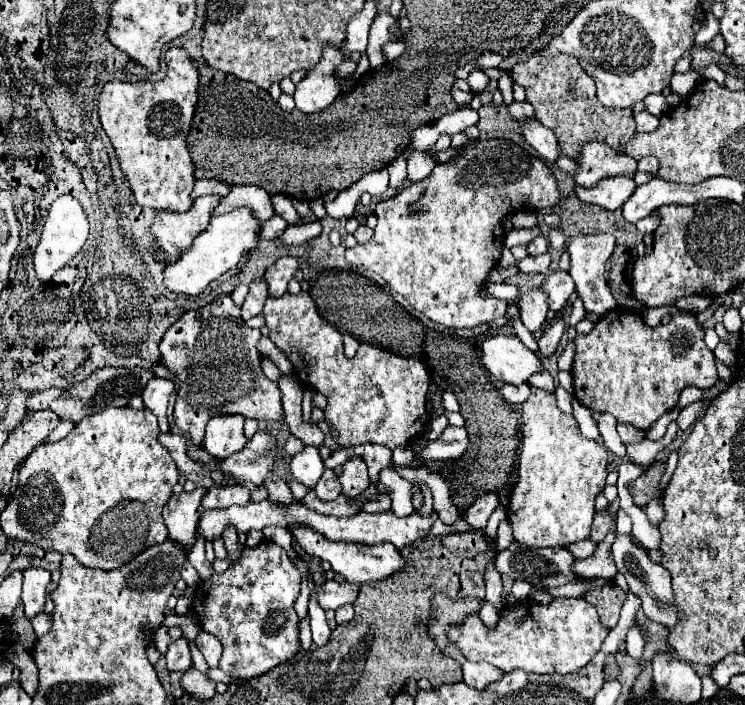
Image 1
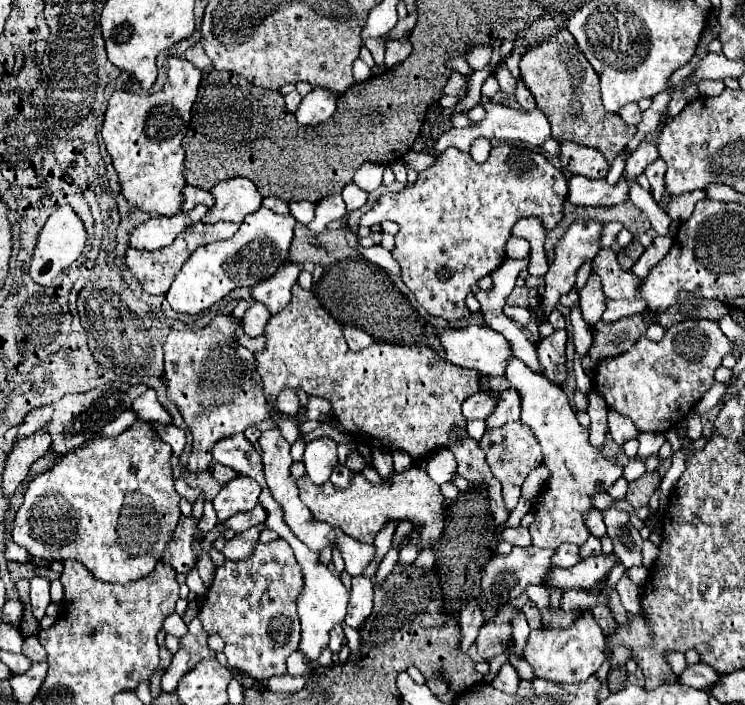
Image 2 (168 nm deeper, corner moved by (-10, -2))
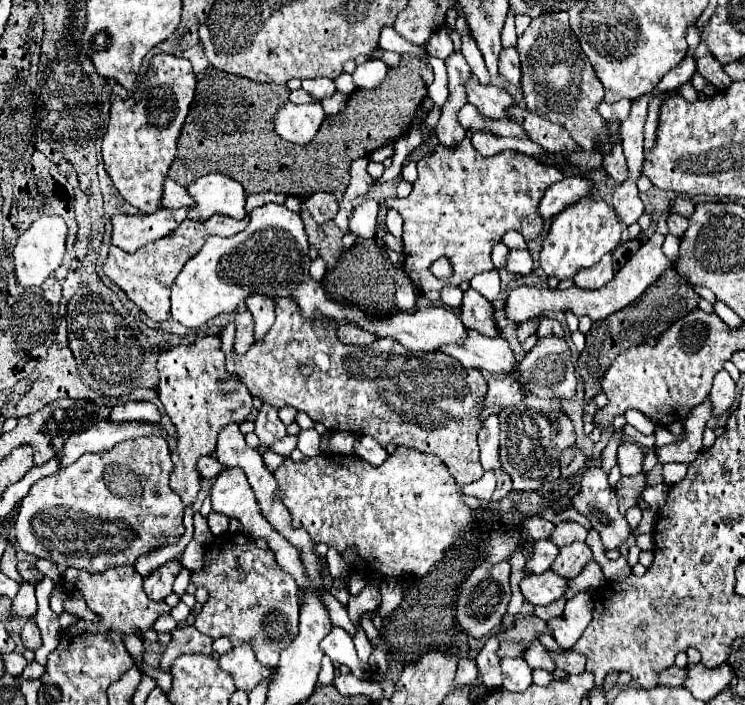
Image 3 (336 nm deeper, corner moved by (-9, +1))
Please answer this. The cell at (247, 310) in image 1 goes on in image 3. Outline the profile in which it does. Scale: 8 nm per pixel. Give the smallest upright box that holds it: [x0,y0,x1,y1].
[233,312,253,354]

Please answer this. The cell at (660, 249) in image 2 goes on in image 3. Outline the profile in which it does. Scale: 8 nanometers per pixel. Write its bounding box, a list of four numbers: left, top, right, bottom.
[505,234,671,322]

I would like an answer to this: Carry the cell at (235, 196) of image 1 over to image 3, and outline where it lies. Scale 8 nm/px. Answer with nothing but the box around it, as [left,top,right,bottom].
[187,174,245,220]

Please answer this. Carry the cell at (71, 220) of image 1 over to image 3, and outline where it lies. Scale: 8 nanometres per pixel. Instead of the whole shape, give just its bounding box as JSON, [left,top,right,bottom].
[13,216,67,288]

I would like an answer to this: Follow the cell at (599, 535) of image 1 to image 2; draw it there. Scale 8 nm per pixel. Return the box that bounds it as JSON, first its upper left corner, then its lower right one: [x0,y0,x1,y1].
[580,535,602,559]

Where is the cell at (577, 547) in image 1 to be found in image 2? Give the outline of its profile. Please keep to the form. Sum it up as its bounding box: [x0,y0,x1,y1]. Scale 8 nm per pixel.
[552,543,582,567]

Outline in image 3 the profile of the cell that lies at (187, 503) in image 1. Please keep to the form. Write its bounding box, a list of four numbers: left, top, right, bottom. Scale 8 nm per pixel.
[143,560,181,602]

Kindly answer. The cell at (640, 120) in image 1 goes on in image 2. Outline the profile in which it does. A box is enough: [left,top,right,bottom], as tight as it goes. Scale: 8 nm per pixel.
[620,103,642,125]

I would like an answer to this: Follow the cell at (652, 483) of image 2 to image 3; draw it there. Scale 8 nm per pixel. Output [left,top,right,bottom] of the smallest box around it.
[615,474,645,514]

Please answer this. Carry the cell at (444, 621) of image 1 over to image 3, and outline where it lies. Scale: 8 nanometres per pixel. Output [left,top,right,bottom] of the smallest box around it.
[499,616,551,656]

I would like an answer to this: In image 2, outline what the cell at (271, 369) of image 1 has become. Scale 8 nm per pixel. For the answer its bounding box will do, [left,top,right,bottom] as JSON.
[278,389,300,415]

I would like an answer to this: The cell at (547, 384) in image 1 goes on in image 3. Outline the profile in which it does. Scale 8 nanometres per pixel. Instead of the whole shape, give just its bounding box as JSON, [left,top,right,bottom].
[459,288,499,338]

